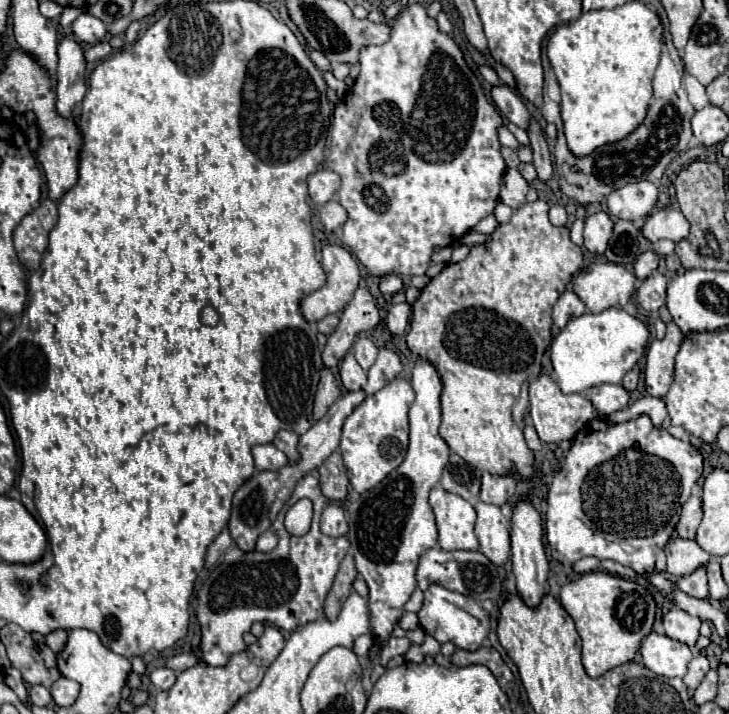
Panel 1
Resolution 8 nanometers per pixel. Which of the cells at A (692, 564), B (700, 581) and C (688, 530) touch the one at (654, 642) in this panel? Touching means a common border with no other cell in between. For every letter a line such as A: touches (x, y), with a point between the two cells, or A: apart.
A: apart
B: apart
C: apart

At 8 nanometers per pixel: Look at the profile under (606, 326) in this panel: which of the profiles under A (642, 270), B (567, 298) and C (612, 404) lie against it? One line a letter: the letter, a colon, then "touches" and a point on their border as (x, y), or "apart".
A: apart
B: touches (570, 319)
C: touches (604, 383)

